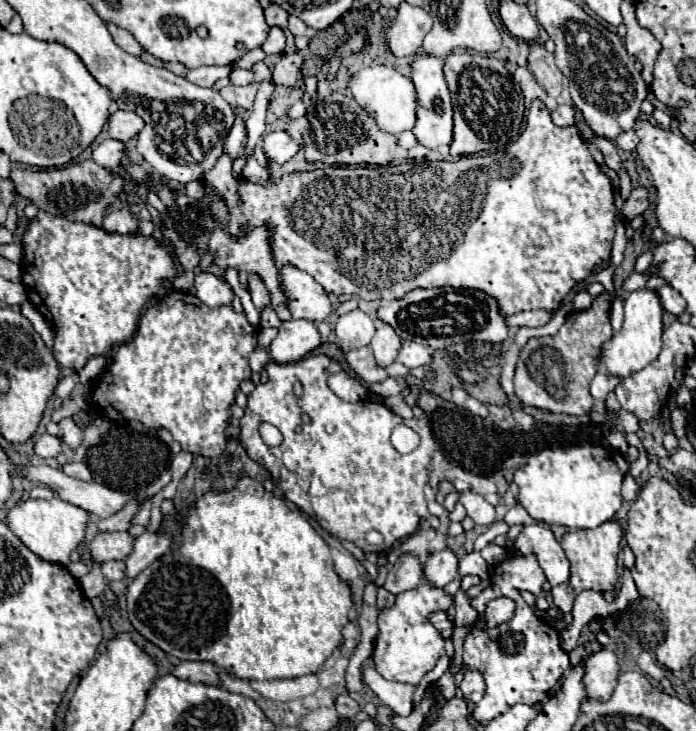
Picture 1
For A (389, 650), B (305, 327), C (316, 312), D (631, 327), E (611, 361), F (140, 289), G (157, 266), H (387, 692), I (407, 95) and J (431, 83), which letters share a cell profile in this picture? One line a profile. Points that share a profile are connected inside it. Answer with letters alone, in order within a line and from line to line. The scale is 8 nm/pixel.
A
B
C
D E
F G
H
I
J

